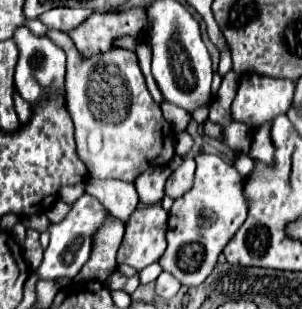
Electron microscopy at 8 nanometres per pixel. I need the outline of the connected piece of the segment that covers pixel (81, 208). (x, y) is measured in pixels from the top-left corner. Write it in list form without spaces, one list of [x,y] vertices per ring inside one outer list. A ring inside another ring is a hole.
[[[84,184],[61,188],[58,192],[58,198],[66,202],[66,204],[74,204],[72,212],[68,214],[66,220],[62,220],[58,224],[52,224],[44,213],[34,214],[24,219],[24,224],[27,228],[35,229],[41,233],[47,231],[50,234],[50,244],[44,250],[44,260],[34,270],[34,274],[38,278],[44,278],[44,280],[56,280],[56,278],[70,278],[72,280],[72,278],[76,278],[78,272],[80,272],[80,268],[84,266],[84,262],[90,256],[92,236],[102,226],[102,222],[106,218],[104,206],[94,196],[90,196],[87,193],[84,194]],[[80,194],[83,195],[80,196]]]

